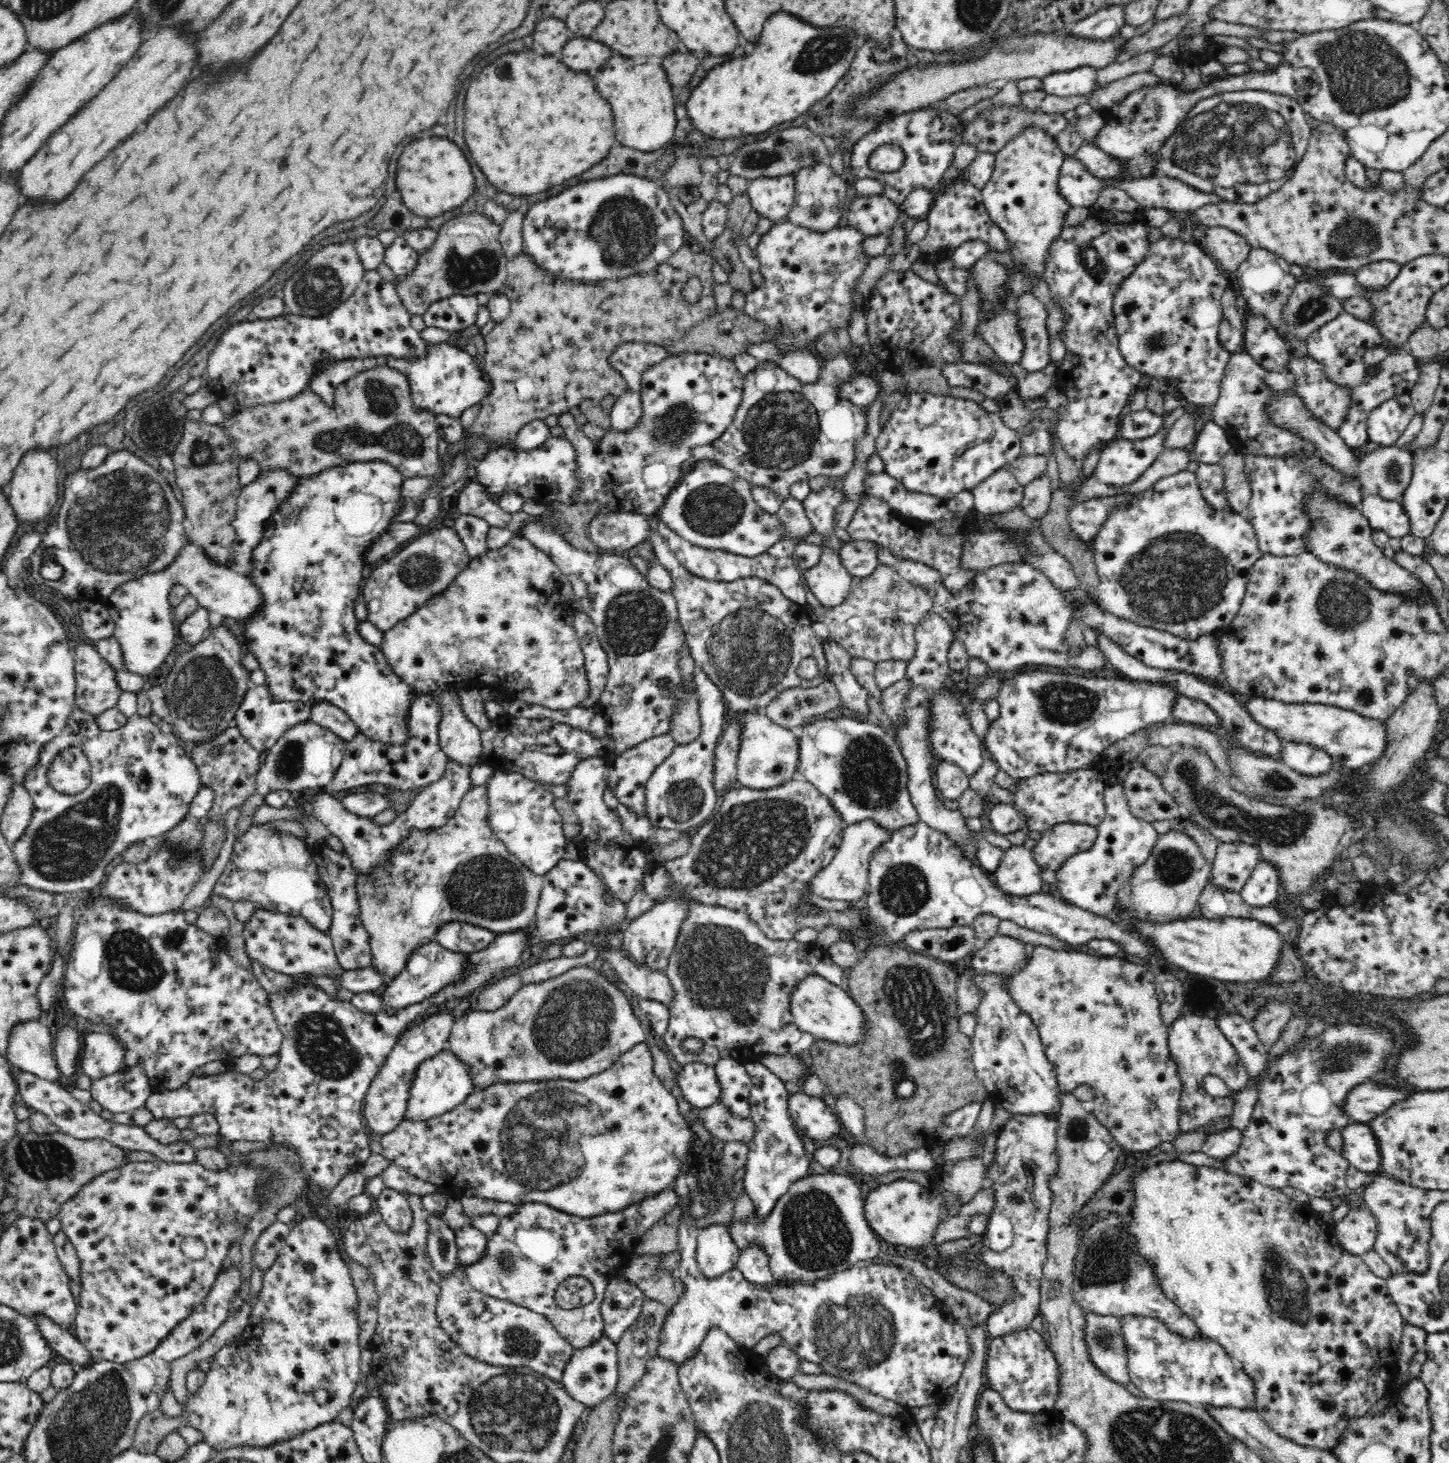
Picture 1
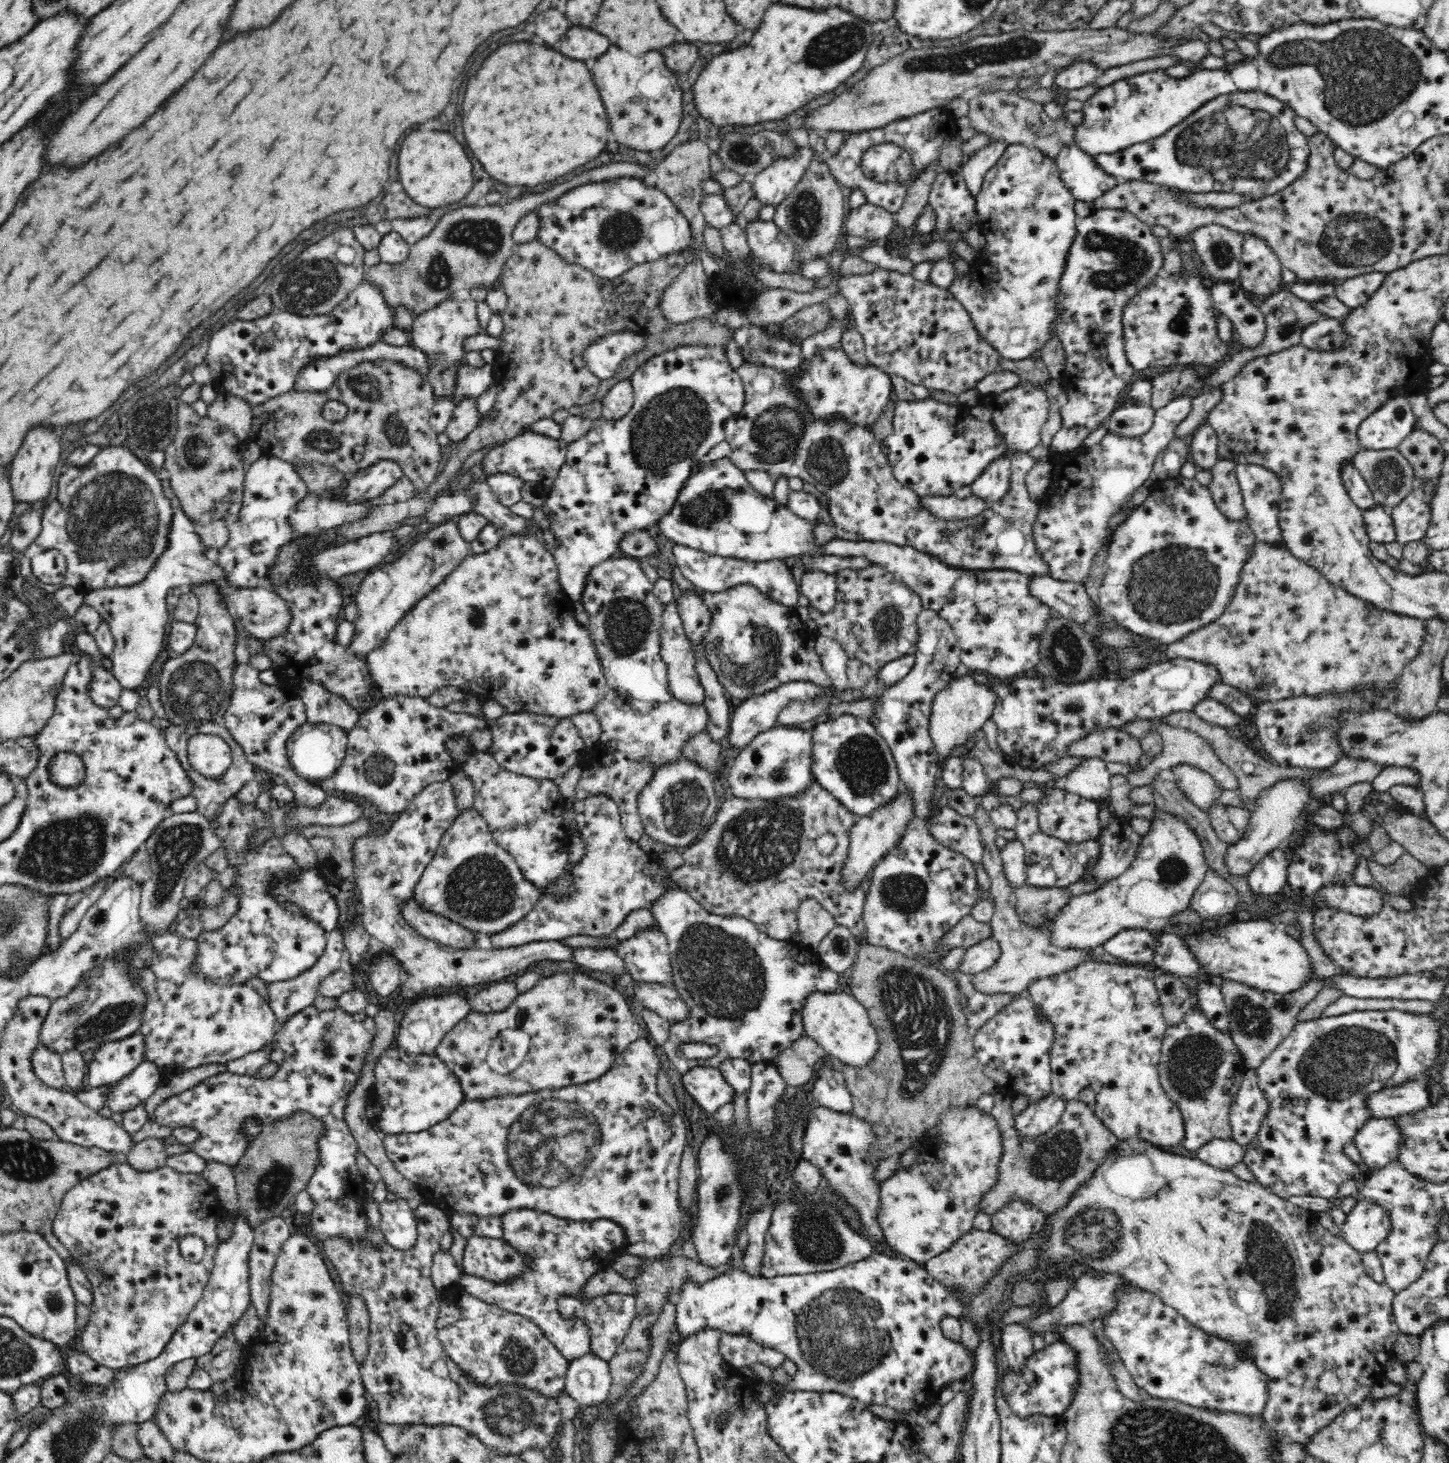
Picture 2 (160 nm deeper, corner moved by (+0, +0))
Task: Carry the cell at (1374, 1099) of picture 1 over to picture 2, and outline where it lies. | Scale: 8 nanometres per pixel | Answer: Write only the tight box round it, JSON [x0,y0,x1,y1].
[1368,1077,1432,1118]

